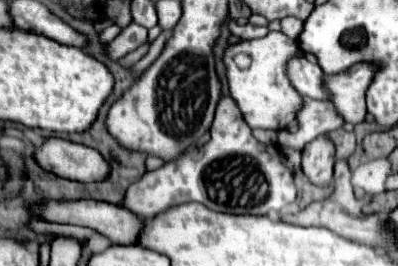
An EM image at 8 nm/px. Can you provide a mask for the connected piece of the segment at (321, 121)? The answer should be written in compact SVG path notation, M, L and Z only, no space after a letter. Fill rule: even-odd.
M302 97L302 107L296 113L296 121L300 125L296 135L278 137L278 143L300 151L316 137L340 129L344 123L344 119L334 111L334 105L330 105L330 101L316 101L310 97Z

